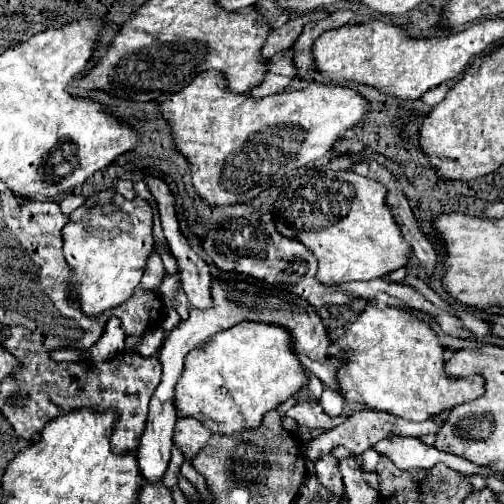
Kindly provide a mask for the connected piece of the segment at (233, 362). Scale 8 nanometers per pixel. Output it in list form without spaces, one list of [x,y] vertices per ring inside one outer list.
[[[243,322],[211,336],[185,356],[173,402],[179,418],[195,418],[213,434],[231,436],[259,428],[265,412],[275,410],[305,384],[307,376],[293,354],[285,328]]]

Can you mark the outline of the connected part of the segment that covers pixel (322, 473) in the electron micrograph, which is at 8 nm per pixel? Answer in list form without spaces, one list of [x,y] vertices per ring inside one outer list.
[[[323,454],[315,462],[315,478],[319,484],[325,488],[331,488],[331,492],[343,492],[343,480],[341,480],[341,470],[339,470],[339,460],[333,454]]]

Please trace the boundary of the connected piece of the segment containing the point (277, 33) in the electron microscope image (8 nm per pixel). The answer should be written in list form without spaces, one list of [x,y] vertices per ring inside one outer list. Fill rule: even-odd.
[[[311,12],[311,14],[295,16],[295,18],[291,18],[283,28],[273,30],[273,32],[267,36],[267,42],[265,42],[263,48],[261,48],[263,60],[269,60],[269,58],[275,56],[277,52],[291,48],[307,22],[315,22],[315,20],[321,20],[321,18],[325,18],[325,16],[327,16],[325,12]]]

